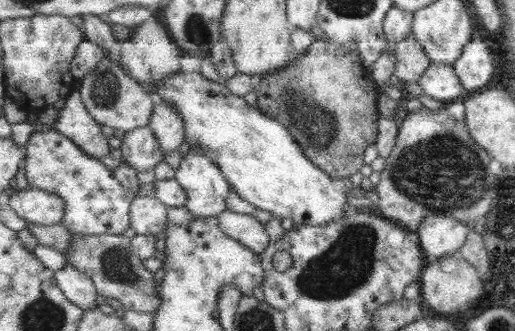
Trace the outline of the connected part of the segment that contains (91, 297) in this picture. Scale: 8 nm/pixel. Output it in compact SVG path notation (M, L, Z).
M69 264L55 273L55 279L66 296L75 302L75 305L84 310L97 307L95 301L99 297L99 292L89 274Z

